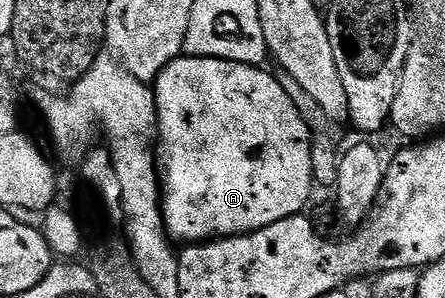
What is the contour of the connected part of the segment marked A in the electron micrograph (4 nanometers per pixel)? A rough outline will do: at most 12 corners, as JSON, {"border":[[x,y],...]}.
{"border":[[183,54],[152,84],[166,233],[311,206],[311,134],[262,67]]}

